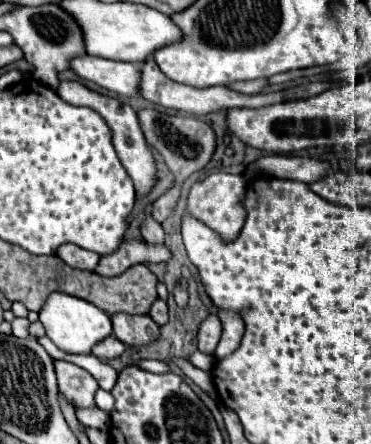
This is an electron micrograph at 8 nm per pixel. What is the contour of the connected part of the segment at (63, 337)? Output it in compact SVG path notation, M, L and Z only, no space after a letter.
M54 292L48 296L48 300L44 302L40 310L40 322L46 328L46 336L60 350L70 352L70 354L90 354L98 342L102 342L104 338L112 334L112 320L106 312L102 312L100 308L96 308L94 304L82 298L62 294L62 292Z

